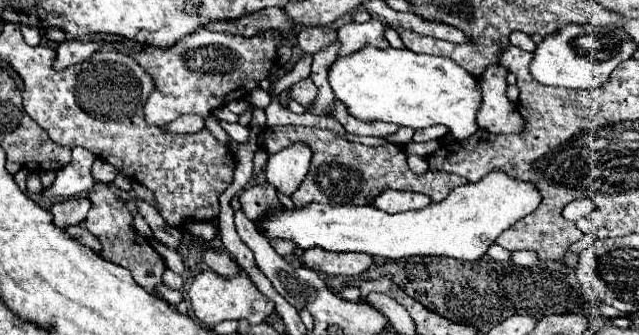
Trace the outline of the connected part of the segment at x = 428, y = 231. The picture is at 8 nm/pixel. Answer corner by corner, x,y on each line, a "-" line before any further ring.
493,170
479,182
457,186
447,198
431,202
421,210
387,214
373,206
329,206
311,202
293,210
271,208
255,222
255,228
269,240
291,240
303,250
323,248
331,252
365,252
369,256
383,256
391,260
409,256
451,256
471,262
481,258
503,230
531,214
539,202
541,194
535,184
511,178
503,170

